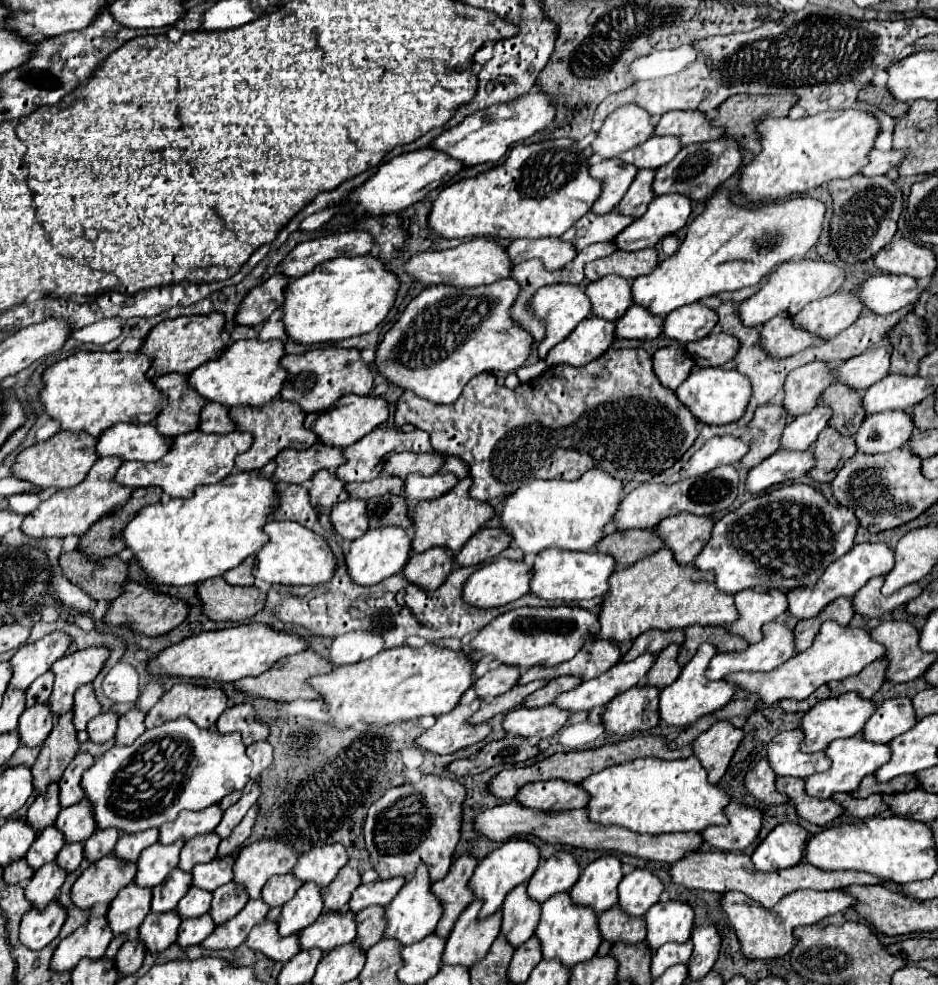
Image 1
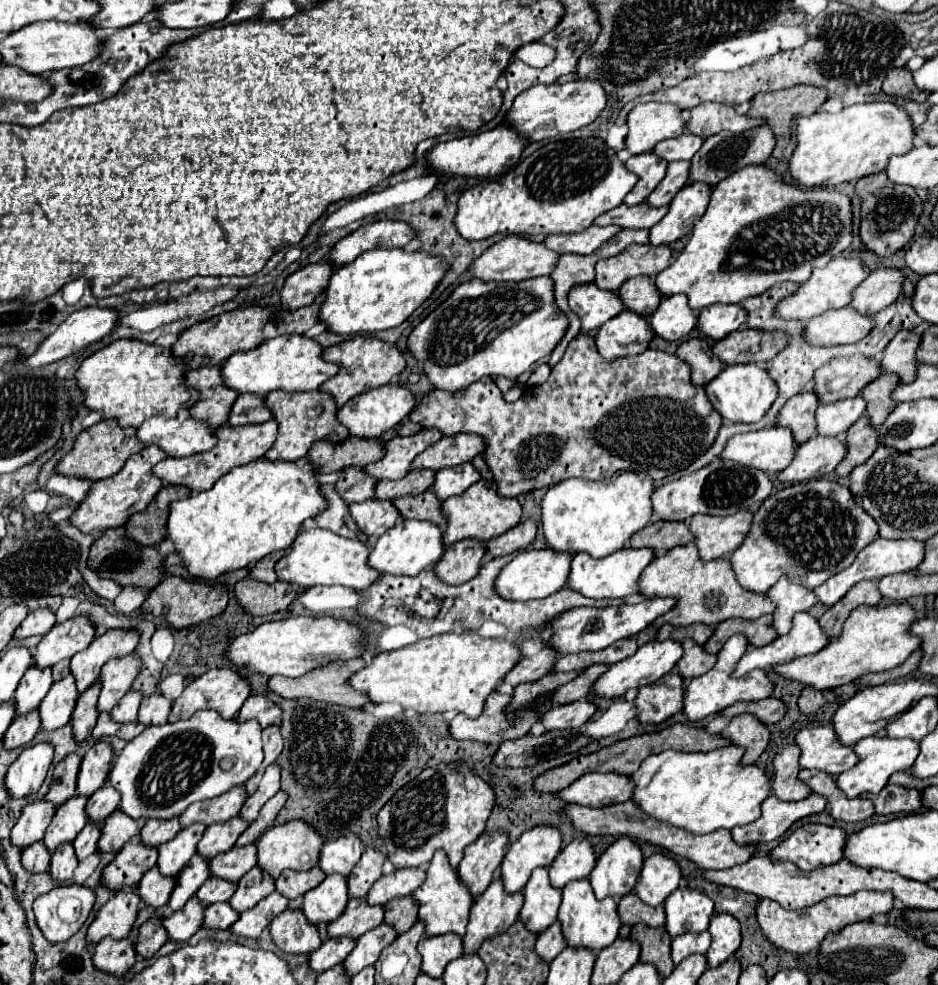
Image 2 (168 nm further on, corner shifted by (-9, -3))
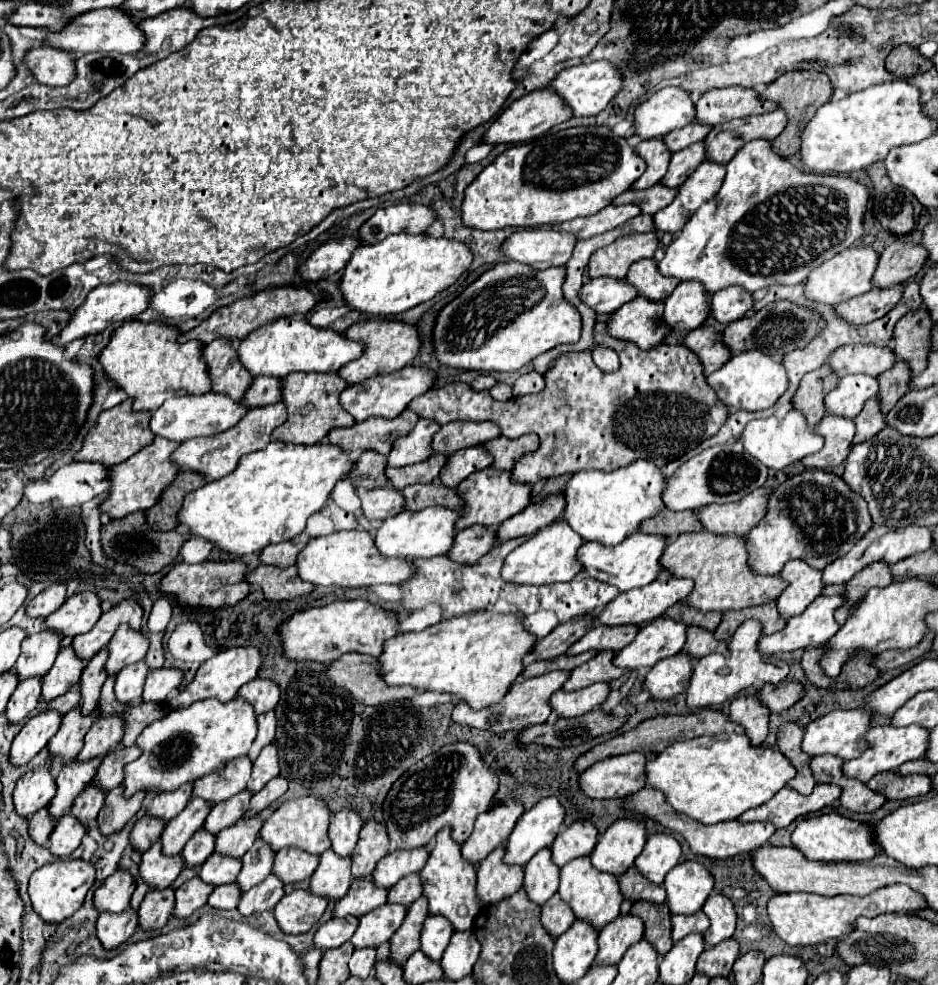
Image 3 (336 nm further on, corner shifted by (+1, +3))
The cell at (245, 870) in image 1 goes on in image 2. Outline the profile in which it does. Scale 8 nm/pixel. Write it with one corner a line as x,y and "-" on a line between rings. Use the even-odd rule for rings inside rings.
290,820
284,826
272,826
256,842
256,846
258,846
258,866
260,866
262,872
272,876
274,880
278,880
280,874
286,868
290,868
290,870
310,870
318,864
318,854
320,854
322,844
324,844
324,840
320,838
320,834
316,834
314,828
308,826
302,820

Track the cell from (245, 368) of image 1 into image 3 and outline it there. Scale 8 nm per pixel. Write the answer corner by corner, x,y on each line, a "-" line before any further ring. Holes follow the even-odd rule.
286,316
268,322
262,330
254,330
238,346
242,364
254,376
286,376
290,372
336,372
344,364
360,358
364,352
362,342
348,340
330,328
316,328
304,316

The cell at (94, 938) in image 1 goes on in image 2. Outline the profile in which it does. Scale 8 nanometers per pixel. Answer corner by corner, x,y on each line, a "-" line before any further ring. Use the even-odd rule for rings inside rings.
118,892
114,894
96,914
94,922
88,928
88,944
96,946
104,938
122,940
128,936
136,914
140,908
140,900
134,892

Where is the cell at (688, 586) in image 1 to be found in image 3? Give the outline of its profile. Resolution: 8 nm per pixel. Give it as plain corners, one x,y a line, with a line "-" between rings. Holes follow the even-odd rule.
708,530
680,534
674,542
670,542
662,554
662,566
670,570
678,578
692,578
696,582
690,598
686,602
698,610
710,612
726,612
726,610
742,610
748,606
760,606
776,600
786,582
782,576
762,576
754,574
748,566
748,550
746,550
746,536
740,534
726,534
718,536

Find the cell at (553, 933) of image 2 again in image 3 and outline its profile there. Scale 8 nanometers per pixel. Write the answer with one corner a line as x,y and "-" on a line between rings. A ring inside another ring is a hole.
554,894
546,906
542,906
542,924
550,934
554,934
554,938
566,932
574,920
574,912
562,902
562,898
558,898
558,894

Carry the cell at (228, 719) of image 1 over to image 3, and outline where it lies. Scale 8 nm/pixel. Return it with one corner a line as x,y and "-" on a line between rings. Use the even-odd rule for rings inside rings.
254,678
252,682
244,684
238,694
242,694
242,698
248,700
254,706
256,714
274,710
274,706
280,700
280,688
278,688
278,684
274,684
268,678

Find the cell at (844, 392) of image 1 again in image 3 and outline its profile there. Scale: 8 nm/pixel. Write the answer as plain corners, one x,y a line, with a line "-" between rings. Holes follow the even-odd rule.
898,360
894,368
878,376
878,382
880,382
878,396
882,398
884,414
888,414
888,410
910,390
910,378
912,378
910,366
906,366
906,362
902,360

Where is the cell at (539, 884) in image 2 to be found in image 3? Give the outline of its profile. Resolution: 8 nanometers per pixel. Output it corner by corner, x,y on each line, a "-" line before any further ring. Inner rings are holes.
548,846
546,850
540,850
538,854
534,854
534,858
524,866
524,872
526,872
524,888
532,902
544,904
558,890
560,868
554,866

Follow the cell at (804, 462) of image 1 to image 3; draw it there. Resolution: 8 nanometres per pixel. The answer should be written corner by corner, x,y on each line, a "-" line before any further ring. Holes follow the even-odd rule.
828,414
816,426
816,432
826,438
826,444
820,452
810,454
808,458
802,458
802,464
808,468
830,468
830,466
842,464
850,454
852,438
856,432
854,420

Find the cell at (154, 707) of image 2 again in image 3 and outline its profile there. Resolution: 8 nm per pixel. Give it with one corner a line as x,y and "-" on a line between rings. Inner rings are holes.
158,668
150,670
146,684
144,684
144,702
164,702
168,692
180,686
184,672
178,668

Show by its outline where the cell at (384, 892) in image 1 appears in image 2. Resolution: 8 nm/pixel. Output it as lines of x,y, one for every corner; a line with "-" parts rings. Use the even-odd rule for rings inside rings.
404,868
404,870
394,870
386,876
382,876
368,892
366,902
372,906
382,906
392,898
400,896
410,896
422,882
424,882
426,872
422,868

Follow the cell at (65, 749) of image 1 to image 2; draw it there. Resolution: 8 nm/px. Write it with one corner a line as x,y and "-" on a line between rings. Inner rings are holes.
94,684
92,688
88,688
84,694
80,694
78,702
76,702
76,708
72,712
72,734
74,734
74,740
78,744
82,744
94,724
96,724
96,718
98,718
98,712
96,712
96,700
98,700
98,694
100,694
100,686

